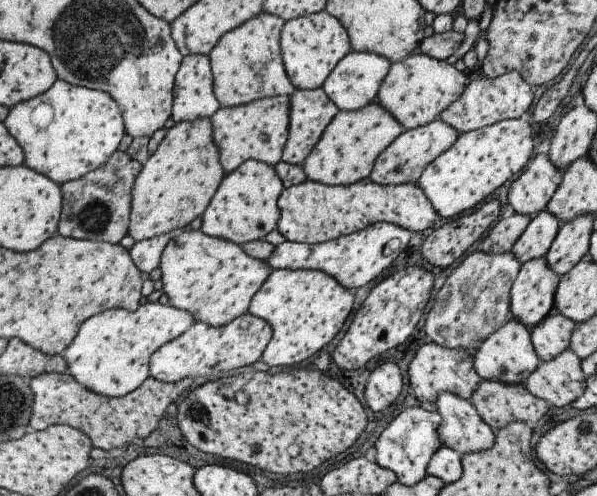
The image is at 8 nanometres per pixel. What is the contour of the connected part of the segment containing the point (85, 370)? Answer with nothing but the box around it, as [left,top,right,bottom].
[63,302,195,398]

